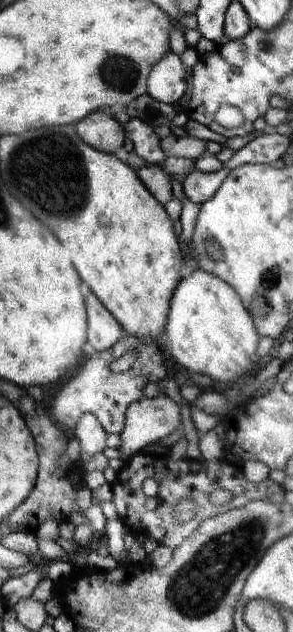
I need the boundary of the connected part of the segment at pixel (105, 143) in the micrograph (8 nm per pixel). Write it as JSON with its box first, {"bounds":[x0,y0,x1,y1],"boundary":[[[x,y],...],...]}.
{"bounds":[72,110,127,156],"boundary":[[[104,110],[92,112],[72,127],[90,147],[113,156],[121,153],[127,138],[124,126]]]}

